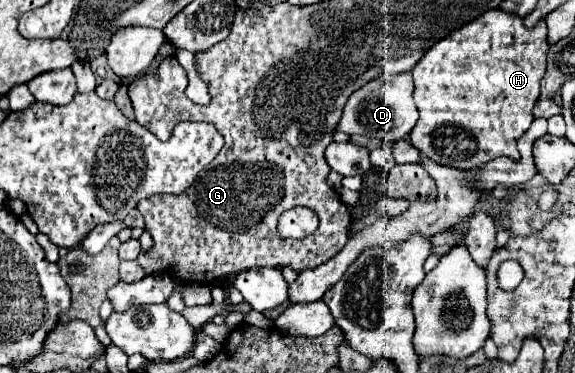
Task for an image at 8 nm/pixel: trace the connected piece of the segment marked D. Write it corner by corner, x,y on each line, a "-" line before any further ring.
410,72
392,74
392,76
380,74
378,78
370,80
370,84
362,86
358,92
354,92
348,98
348,102
344,106
344,114
338,124
338,130
342,130
350,136
352,134
374,136
384,142
396,142
400,138
406,138
418,120
418,110
412,100
412,90
414,90
414,86
410,80

